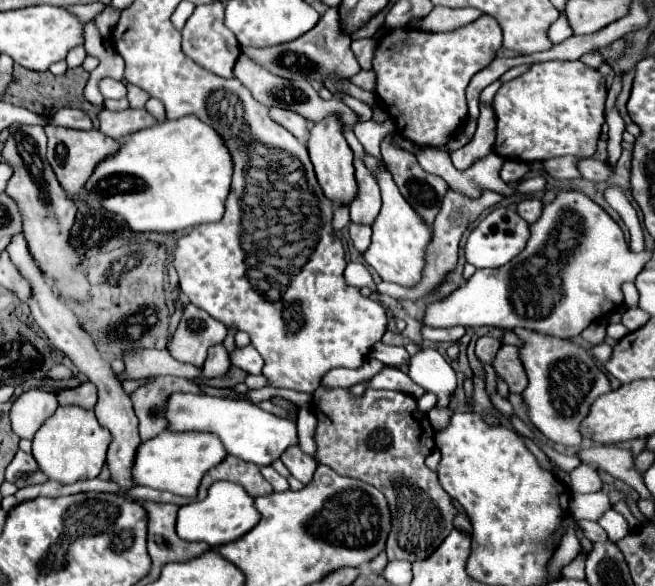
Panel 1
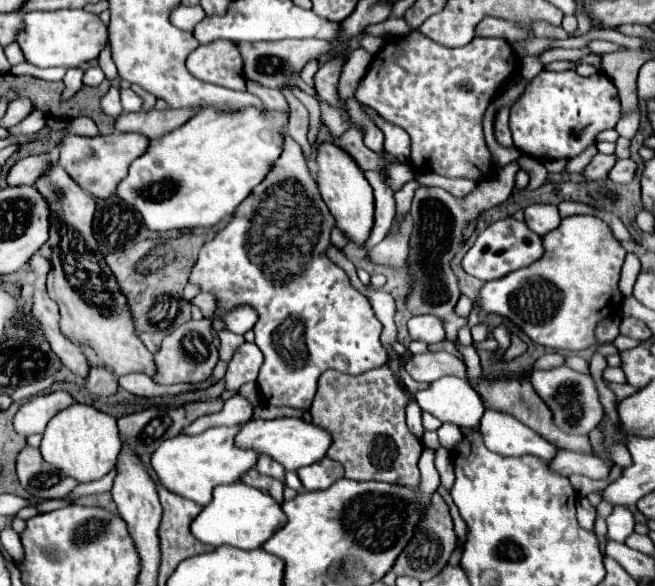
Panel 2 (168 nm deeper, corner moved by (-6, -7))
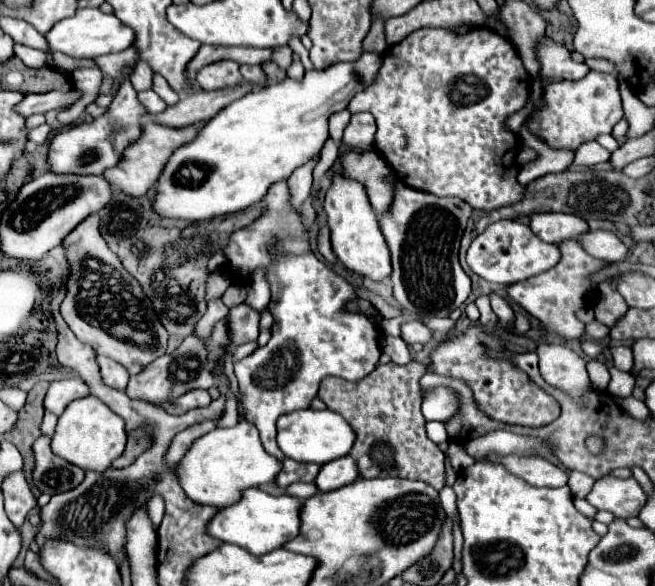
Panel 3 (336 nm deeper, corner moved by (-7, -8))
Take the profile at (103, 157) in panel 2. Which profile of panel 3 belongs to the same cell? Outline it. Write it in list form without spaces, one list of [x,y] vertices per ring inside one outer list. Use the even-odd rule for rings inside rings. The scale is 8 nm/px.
[[[143,121],[141,137],[137,137],[135,141],[131,141],[131,145],[127,145],[127,149],[123,149],[123,161],[119,161],[119,165],[115,165],[115,169],[105,169],[103,177],[107,177],[107,181],[111,181],[111,185],[115,185],[119,191],[123,191],[129,197],[145,195],[151,189],[151,185],[157,181],[169,155],[179,145],[191,141],[195,137],[195,129],[197,129],[197,125],[191,125],[185,129],[169,129],[169,127],[157,125],[153,121]]]

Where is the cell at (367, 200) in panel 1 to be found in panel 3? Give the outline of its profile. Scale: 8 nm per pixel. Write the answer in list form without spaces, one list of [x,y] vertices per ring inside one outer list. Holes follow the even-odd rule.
[[[353,113],[349,125],[345,127],[343,143],[371,151],[371,147],[375,145],[375,133],[377,127],[371,113]]]

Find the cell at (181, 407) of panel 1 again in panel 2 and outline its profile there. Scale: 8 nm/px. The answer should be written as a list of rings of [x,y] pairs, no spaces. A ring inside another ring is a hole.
[[[278,418],[278,420],[252,420],[242,426],[236,436],[236,444],[254,448],[258,454],[268,454],[280,462],[286,470],[298,470],[302,466],[322,460],[332,446],[332,436],[324,428],[306,422],[304,418]]]

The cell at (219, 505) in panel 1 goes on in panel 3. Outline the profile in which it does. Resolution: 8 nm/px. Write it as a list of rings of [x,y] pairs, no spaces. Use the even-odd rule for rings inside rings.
[[[247,489],[241,493],[241,499],[235,505],[223,507],[219,513],[215,513],[215,517],[207,523],[207,533],[219,541],[235,543],[251,555],[265,555],[279,549],[283,541],[289,541],[299,533],[299,509],[301,501],[291,495],[275,497],[261,489]]]

